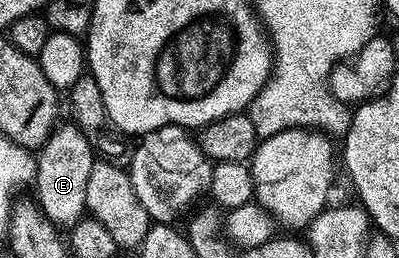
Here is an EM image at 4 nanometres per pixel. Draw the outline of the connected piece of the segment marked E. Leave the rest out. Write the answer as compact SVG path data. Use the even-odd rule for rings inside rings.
M74 123L58 124L53 134L41 146L35 160L37 162L35 201L45 212L46 219L58 227L69 227L73 222L80 221L87 211L85 207L87 182L95 160L95 154L91 143L87 141L87 136L83 135L80 127Z

